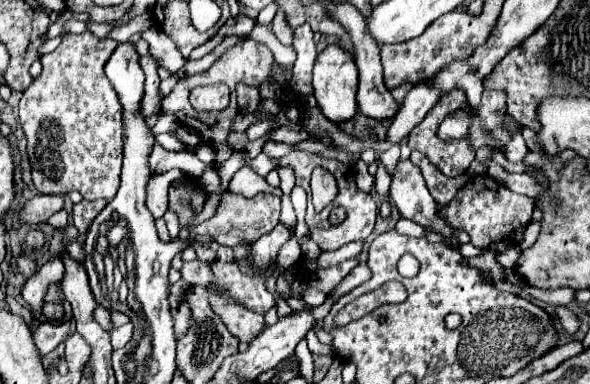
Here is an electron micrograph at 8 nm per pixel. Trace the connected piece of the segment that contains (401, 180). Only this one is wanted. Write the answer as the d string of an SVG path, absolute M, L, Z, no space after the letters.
M399 162L391 182L391 196L401 216L415 220L417 224L443 234L447 240L457 242L451 236L451 228L437 216L437 202L427 192L425 180L417 166L411 162Z

